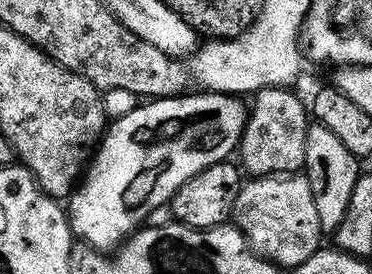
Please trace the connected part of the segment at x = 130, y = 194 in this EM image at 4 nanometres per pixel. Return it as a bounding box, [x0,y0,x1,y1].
[69,89,248,253]

